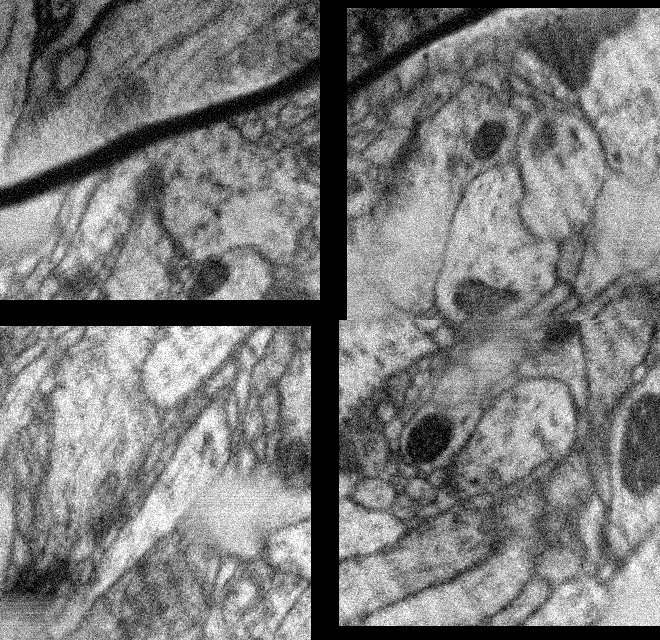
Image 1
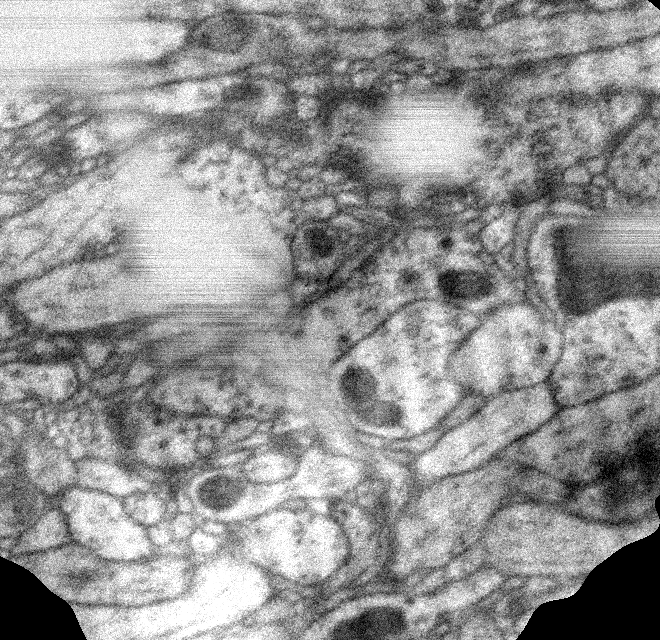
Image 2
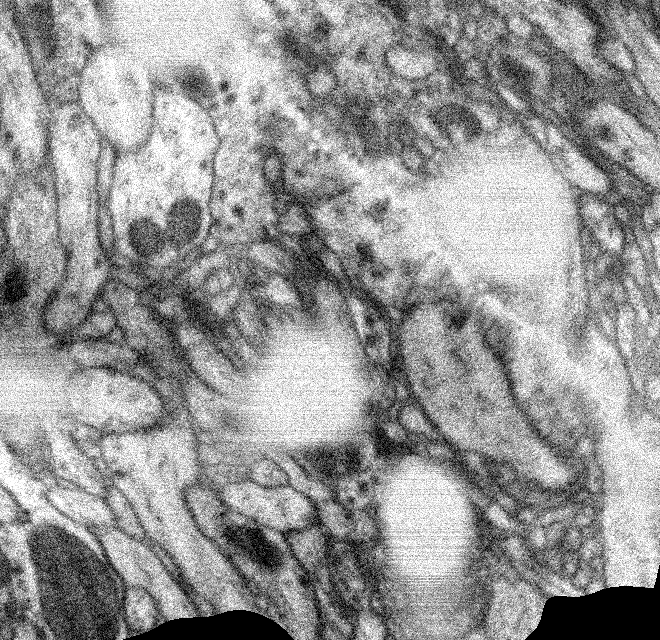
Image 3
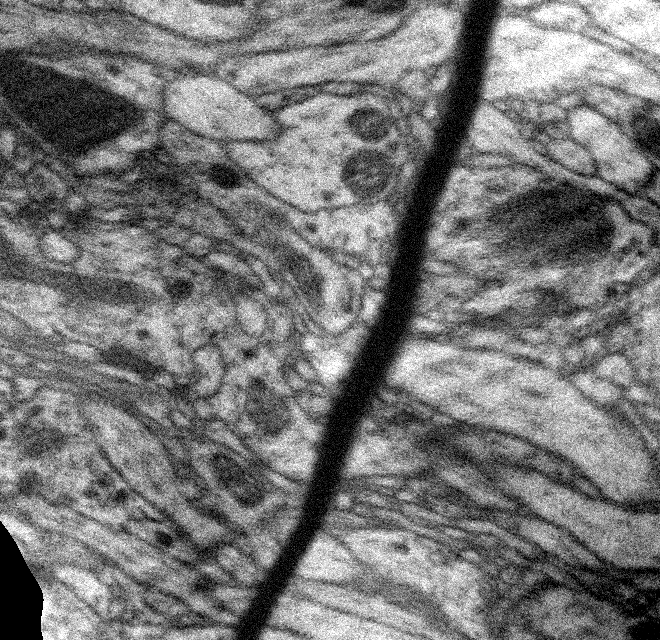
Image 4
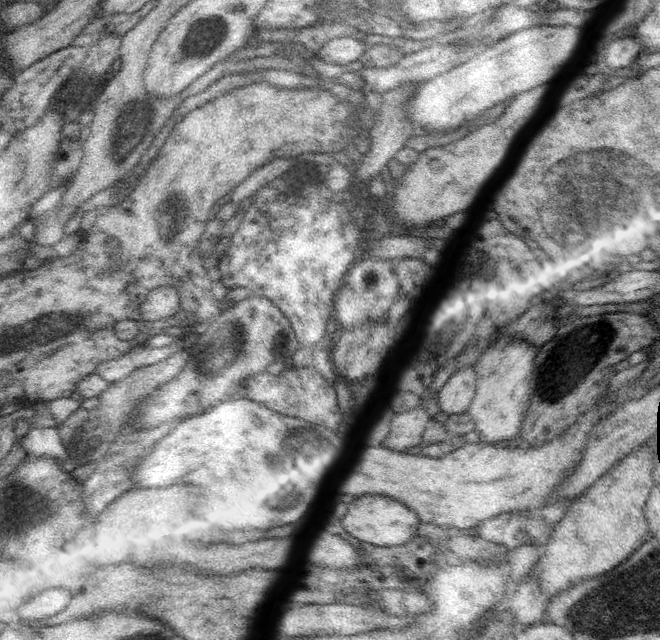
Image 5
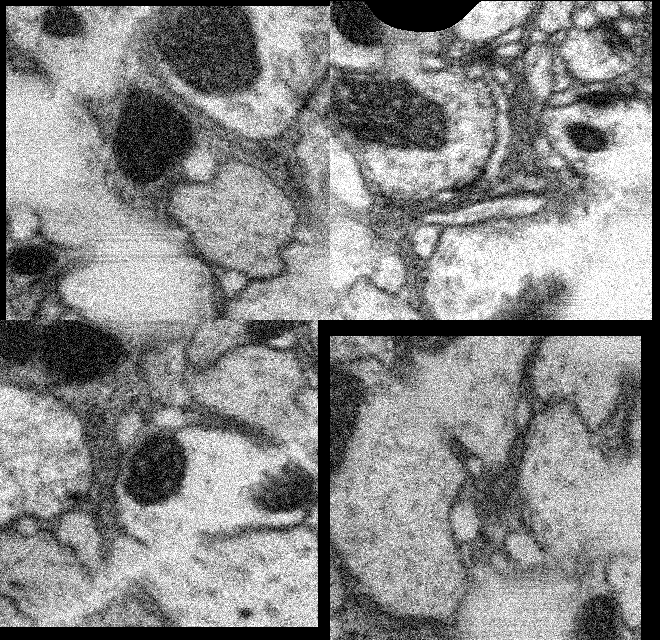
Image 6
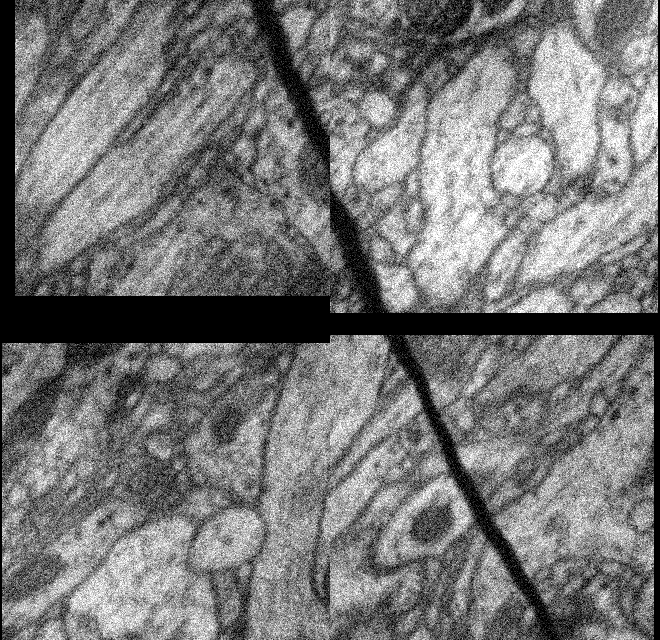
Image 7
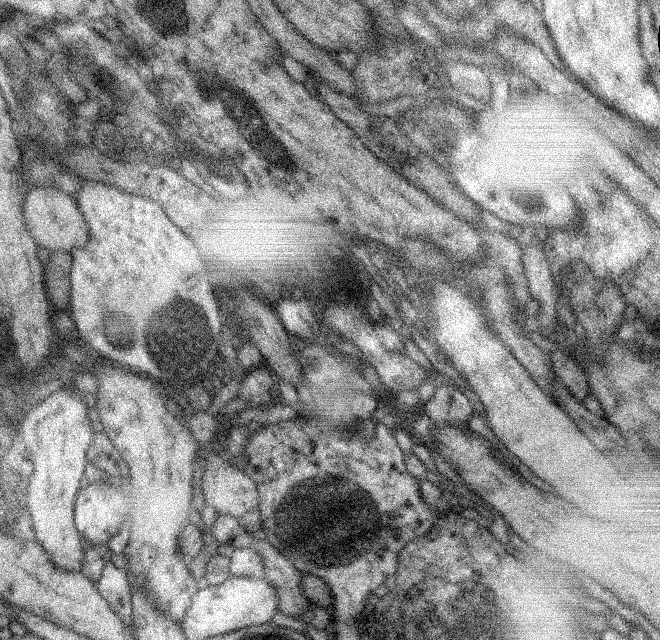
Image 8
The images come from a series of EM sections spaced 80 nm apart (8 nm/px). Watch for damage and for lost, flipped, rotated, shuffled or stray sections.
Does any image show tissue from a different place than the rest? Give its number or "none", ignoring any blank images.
6

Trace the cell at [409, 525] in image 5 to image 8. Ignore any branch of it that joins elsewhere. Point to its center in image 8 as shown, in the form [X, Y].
[99, 513]

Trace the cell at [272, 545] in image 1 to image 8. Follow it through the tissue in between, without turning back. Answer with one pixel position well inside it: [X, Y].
[236, 603]

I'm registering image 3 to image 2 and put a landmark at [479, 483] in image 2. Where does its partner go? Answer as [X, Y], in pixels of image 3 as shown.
[45, 241]

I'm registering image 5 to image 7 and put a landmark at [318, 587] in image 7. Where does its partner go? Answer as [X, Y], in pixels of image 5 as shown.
[150, 628]

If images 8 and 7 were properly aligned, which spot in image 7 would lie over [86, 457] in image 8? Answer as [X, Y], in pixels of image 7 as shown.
[540, 108]

